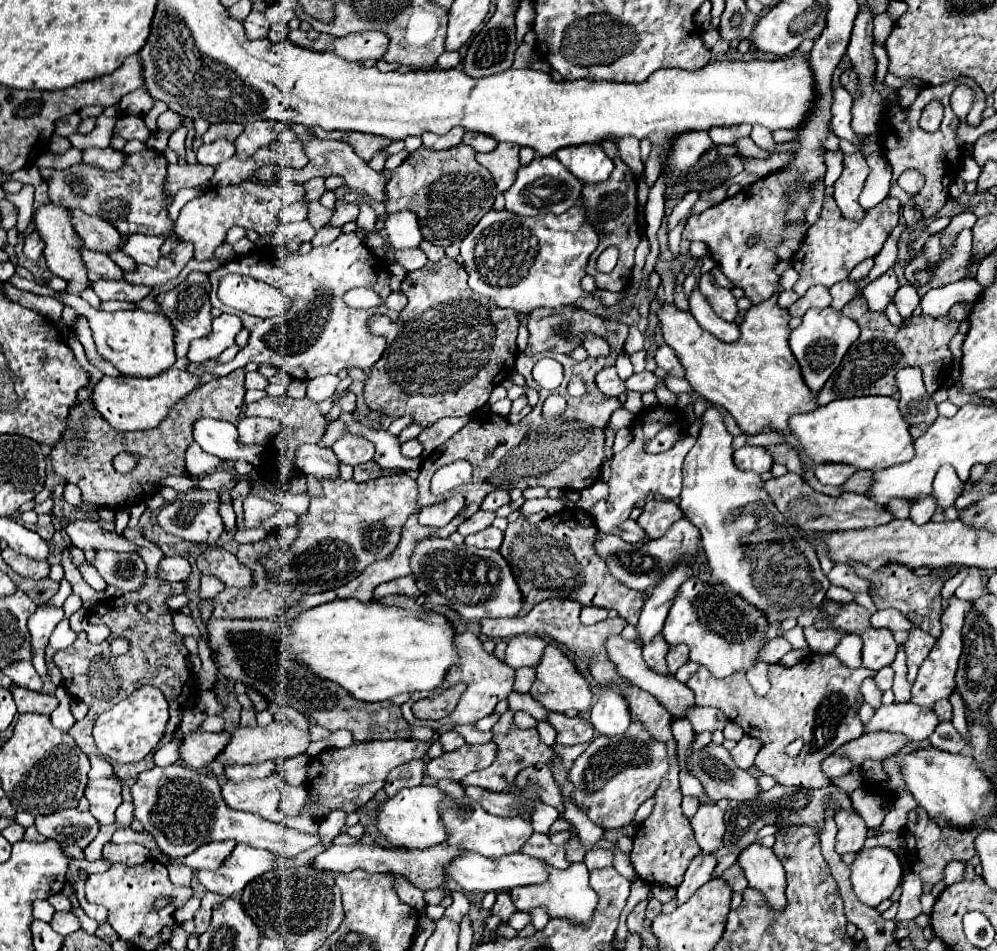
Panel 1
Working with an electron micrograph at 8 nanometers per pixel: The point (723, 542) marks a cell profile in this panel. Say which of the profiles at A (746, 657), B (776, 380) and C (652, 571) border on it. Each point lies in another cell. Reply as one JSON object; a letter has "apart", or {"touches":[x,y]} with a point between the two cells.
{"A":{"touches":[744,600]},"B":{"touches":[720,406]},"C":{"touches":[696,528]}}

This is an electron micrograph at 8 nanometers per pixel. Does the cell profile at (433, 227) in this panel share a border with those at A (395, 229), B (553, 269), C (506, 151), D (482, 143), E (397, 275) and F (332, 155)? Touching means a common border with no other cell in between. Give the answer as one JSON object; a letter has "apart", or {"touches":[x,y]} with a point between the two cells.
{"A":{"touches":[416,218]},"B":{"touches":[483,216]},"C":{"touches":[488,171]},"D":{"touches":[469,146]},"E":"apart","F":{"touches":[384,190]}}

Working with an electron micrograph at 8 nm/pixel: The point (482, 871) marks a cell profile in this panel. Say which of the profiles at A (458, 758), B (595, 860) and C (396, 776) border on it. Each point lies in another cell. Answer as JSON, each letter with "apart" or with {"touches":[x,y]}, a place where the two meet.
{"A":"apart","B":"apart","C":"apart"}

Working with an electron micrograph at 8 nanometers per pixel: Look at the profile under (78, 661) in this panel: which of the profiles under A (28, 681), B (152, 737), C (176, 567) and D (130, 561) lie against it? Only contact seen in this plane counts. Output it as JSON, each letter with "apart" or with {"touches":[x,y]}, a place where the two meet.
{"A":"apart","B":{"touches":[121,700]},"C":{"touches":[173,581]},"D":{"touches":[138,589]}}

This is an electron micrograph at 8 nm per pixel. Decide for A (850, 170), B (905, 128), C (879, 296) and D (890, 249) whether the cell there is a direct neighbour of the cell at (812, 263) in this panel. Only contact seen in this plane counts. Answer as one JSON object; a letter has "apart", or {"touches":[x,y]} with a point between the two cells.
{"A":{"touches":[842,212]},"B":{"touches":[897,199]},"C":"apart","D":{"touches":[882,246]}}

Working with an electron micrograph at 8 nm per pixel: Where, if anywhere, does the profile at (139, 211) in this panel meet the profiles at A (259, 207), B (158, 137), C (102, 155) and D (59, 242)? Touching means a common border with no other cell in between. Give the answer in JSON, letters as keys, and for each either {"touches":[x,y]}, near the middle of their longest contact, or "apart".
{"A":{"touches":[175,233]},"B":{"touches":[154,149]},"C":{"touches":[106,169]},"D":{"touches":[61,204]}}

